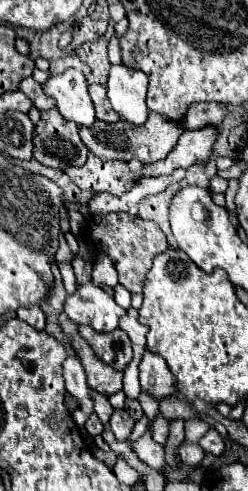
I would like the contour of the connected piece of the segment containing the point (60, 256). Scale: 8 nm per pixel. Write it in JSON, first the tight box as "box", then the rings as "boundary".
{"box":[55,234,74,264],"boundary":[[[63,234],[60,235],[59,248],[58,248],[56,256],[55,256],[56,262],[58,264],[64,262],[64,261],[71,262],[73,258],[74,258],[74,256],[68,246],[68,244],[66,243],[64,235]]]}

